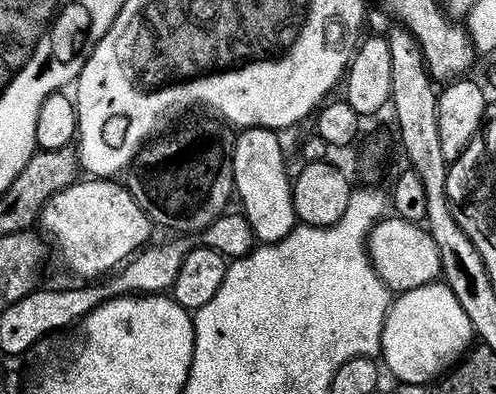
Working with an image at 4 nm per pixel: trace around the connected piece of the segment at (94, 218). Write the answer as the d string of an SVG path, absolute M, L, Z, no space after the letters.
M113 177L82 178L51 196L41 210L40 230L57 242L66 265L77 275L99 277L112 272L116 263L124 264L154 238L154 220L136 194L117 182L121 181Z

